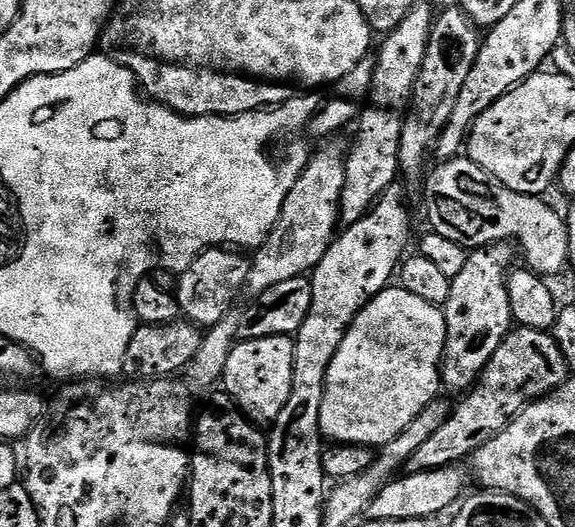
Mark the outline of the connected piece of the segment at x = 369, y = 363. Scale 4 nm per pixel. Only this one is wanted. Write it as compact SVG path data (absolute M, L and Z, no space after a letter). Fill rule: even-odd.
M400 285L380 292L354 319L328 369L324 401L320 405L320 429L331 444L355 443L380 449L396 437L424 408L439 398L442 387L442 357L446 353L446 312L420 301Z

